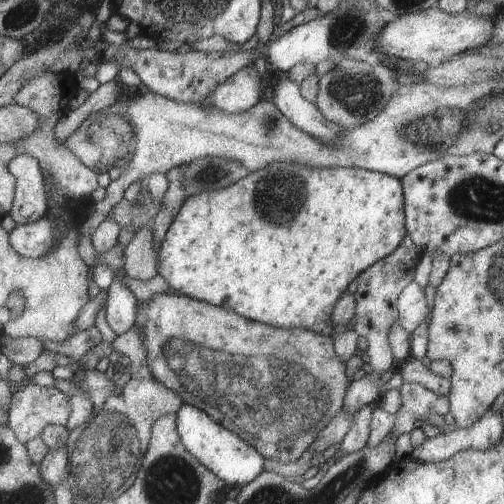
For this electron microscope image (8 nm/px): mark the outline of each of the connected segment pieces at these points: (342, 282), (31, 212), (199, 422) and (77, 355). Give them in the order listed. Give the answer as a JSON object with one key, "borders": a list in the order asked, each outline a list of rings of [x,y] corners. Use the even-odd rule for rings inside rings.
{"borders":[[[[273,162],[260,170],[249,172],[244,178],[229,187],[220,190],[205,190],[186,198],[174,222],[166,231],[158,250],[158,276],[162,276],[169,284],[169,288],[176,293],[213,305],[228,307],[247,319],[272,327],[300,327],[323,335],[331,335],[333,329],[331,314],[336,301],[365,268],[392,254],[406,235],[404,191],[402,180],[398,177],[358,167],[306,167],[302,163]],[[292,186],[302,188],[302,204],[298,204],[298,212],[294,212],[296,202],[294,202],[294,188]]],[[[21,154],[10,162],[9,167],[19,180],[17,199],[11,213],[20,225],[41,221],[49,213],[49,196],[40,161]]],[[[184,403],[178,409],[176,426],[186,450],[224,483],[240,484],[242,488],[264,471],[265,458],[253,446],[200,408]]],[[[96,326],[77,332],[64,342],[61,340],[48,340],[48,338],[42,339],[44,349],[70,357],[73,361],[72,364],[79,362],[87,351],[96,348],[101,341],[102,334]]]]}

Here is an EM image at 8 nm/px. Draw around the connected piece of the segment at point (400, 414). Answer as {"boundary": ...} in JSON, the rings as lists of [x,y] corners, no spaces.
{"boundary":[[[404,381],[397,392],[401,405],[397,410],[394,426],[387,434],[390,439],[410,434],[429,414],[442,416],[448,410],[448,400],[419,383]]]}

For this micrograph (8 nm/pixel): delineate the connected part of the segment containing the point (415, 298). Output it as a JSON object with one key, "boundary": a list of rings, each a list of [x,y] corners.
{"boundary":[[[414,281],[400,293],[397,307],[399,310],[399,323],[409,335],[412,335],[412,332],[430,314],[424,288]]]}

